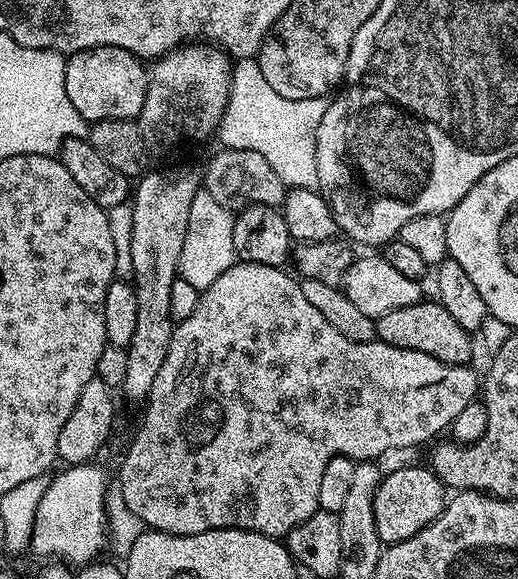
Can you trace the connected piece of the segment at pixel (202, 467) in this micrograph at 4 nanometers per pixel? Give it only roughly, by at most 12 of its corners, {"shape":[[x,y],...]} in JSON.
{"shape":[[236,261],[174,325],[119,489],[284,539],[327,460],[446,433],[472,365],[347,340]]}

